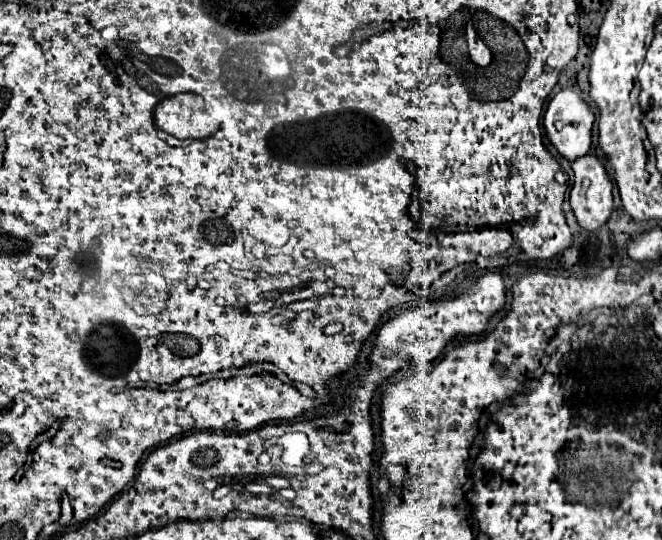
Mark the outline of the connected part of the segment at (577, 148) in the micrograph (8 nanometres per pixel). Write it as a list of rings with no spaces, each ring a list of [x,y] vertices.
[[[563,88],[561,92],[557,92],[549,106],[547,106],[547,112],[545,112],[545,132],[551,140],[551,144],[557,148],[557,152],[561,156],[565,156],[567,160],[575,160],[577,156],[583,156],[589,152],[591,148],[591,128],[593,128],[593,122],[595,122],[595,116],[589,108],[589,104],[581,98],[579,92],[575,92],[573,88]]]

